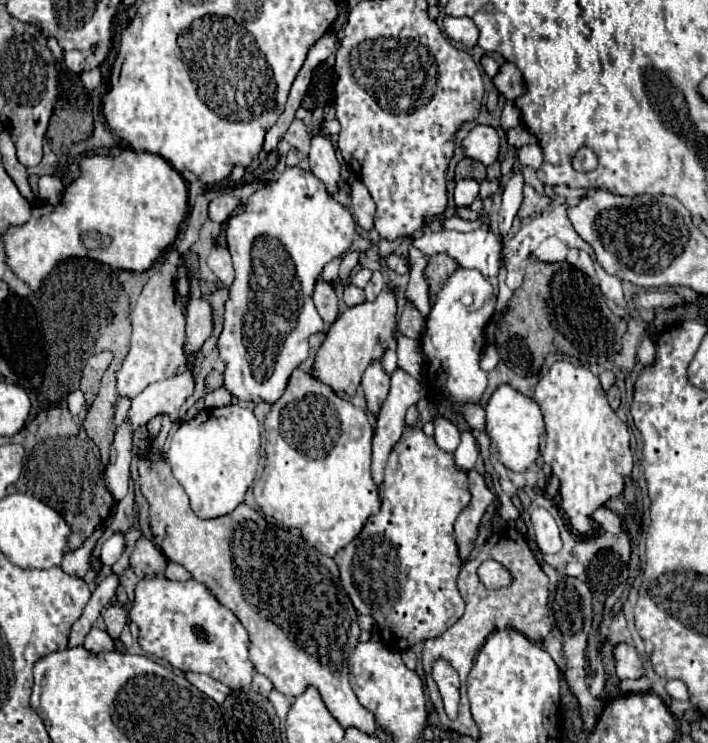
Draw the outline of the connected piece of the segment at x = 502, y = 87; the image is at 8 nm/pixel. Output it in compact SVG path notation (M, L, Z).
M502 63L500 71L492 77L492 83L510 101L518 99L526 91L524 81L522 81L522 73L518 71L518 67L514 63Z

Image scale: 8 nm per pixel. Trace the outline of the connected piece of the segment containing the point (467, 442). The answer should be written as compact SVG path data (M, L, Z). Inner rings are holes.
M470 429L460 431L460 439L462 439L462 441L460 441L460 445L458 445L456 453L454 453L456 465L458 465L458 469L462 469L462 471L470 471L470 469L474 467L474 463L476 463L478 447L476 447L476 441L474 441Z

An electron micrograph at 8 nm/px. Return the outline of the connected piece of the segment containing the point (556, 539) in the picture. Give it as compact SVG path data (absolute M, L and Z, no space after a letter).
M538 507L532 511L532 525L536 531L536 543L542 553L558 553L562 549L558 525L546 509Z

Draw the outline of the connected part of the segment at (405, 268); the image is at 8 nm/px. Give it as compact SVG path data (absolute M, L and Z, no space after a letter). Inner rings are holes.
M388 253L388 255L384 255L384 259L386 259L386 267L390 267L396 273L408 273L410 271L408 257L402 257L398 253Z

